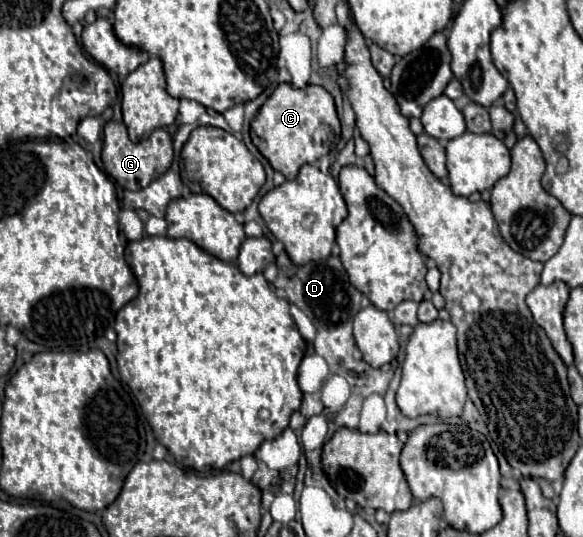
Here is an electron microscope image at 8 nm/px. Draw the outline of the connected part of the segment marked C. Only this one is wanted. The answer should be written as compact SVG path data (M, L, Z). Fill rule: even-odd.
M283 83L259 109L251 123L251 139L275 171L281 171L287 179L295 179L305 163L315 163L337 147L341 139L341 123L335 111L335 101L319 85L295 89L289 83Z

